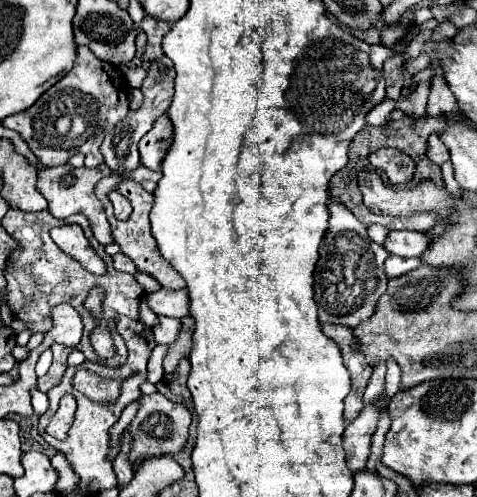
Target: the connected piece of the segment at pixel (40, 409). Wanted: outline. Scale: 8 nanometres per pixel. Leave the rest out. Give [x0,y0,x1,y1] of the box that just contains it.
[30,389,48,415]

